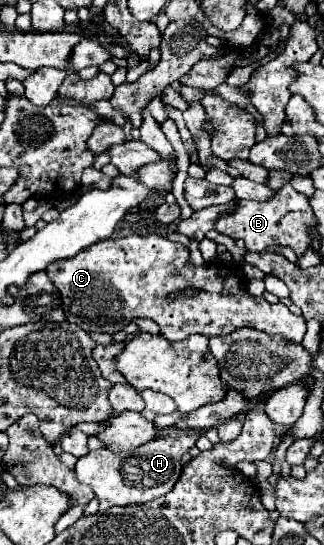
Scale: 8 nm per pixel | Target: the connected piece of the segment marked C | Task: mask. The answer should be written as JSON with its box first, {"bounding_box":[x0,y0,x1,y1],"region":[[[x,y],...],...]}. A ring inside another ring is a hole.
{"bounding_box":[46,235,306,343],"region":[[[130,235],[122,239],[104,239],[90,247],[86,247],[82,253],[68,257],[66,261],[54,261],[46,267],[46,275],[50,281],[58,287],[62,295],[62,307],[68,323],[82,327],[84,331],[100,331],[100,333],[116,333],[124,325],[128,325],[136,317],[148,317],[158,323],[160,333],[168,341],[182,341],[192,333],[200,333],[206,337],[214,335],[228,335],[234,329],[240,327],[252,327],[258,331],[264,331],[268,335],[280,335],[286,341],[302,343],[302,337],[306,333],[304,317],[296,317],[290,313],[290,309],[282,303],[270,305],[264,297],[252,297],[246,291],[246,279],[240,273],[238,267],[224,267],[218,263],[206,263],[198,269],[186,269],[184,263],[188,261],[190,253],[184,245],[174,243],[162,235]],[[182,287],[198,287],[202,289],[196,297],[180,297],[174,301],[168,301],[168,293],[182,289]]]}

